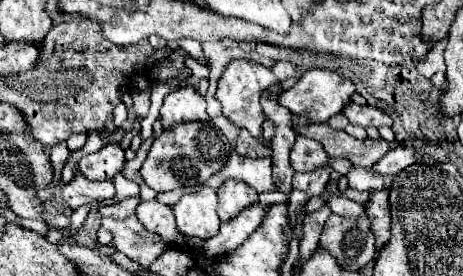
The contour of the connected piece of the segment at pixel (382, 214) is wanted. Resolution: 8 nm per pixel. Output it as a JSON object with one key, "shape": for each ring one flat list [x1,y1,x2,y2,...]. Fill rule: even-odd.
{"shape":[[388,188,380,192,372,192,366,214,372,220,372,230,376,232,376,248,382,248,390,238,390,204,388,204]]}

